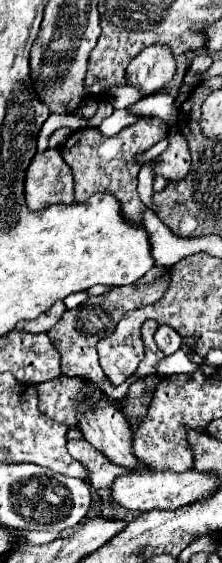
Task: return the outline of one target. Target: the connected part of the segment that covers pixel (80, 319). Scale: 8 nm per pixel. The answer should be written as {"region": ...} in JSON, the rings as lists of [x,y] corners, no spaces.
{"region":[[[151,268],[139,282],[135,284],[129,284],[129,286],[115,286],[111,288],[109,292],[101,294],[101,296],[95,296],[95,298],[87,298],[83,304],[79,304],[77,308],[73,310],[65,310],[63,318],[47,332],[53,346],[57,348],[57,352],[61,354],[61,372],[65,376],[81,376],[81,378],[87,378],[91,382],[95,382],[97,386],[101,386],[103,392],[107,392],[109,398],[113,400],[121,400],[127,392],[127,388],[141,376],[149,376],[155,372],[155,366],[157,362],[163,358],[161,350],[155,346],[153,342],[153,336],[158,328],[158,324],[155,320],[147,320],[142,326],[142,340],[145,344],[145,358],[143,362],[139,364],[139,368],[135,370],[133,376],[129,376],[123,384],[115,386],[107,380],[107,376],[103,374],[101,366],[99,366],[99,358],[97,358],[97,350],[95,350],[95,344],[111,334],[117,326],[117,322],[121,320],[121,316],[129,310],[135,310],[135,308],[141,308],[141,306],[147,306],[147,304],[153,304],[155,300],[159,300],[163,296],[163,292],[167,290],[167,286],[171,284],[171,276],[169,276],[169,268]]]}

